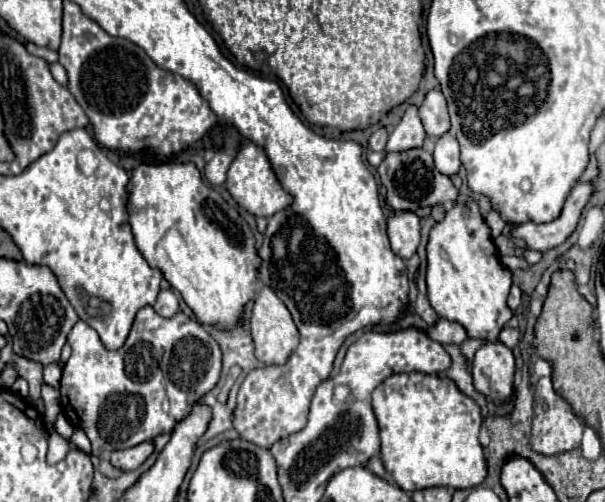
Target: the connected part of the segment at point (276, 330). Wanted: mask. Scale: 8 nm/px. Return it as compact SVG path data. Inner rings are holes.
M262 286L262 290L258 292L258 296L254 300L250 330L252 330L254 344L256 344L256 358L266 366L270 366L270 364L286 364L286 358L296 350L298 338L300 338L298 328L296 328L290 312L288 312L288 308L274 294L274 290L270 290L270 286Z

